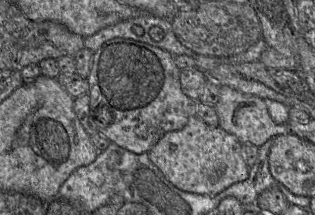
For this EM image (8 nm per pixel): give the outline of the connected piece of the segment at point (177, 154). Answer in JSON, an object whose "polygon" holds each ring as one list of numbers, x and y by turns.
{"polygon":[[197,115,177,131,164,134,148,152,150,161,178,189,215,196,249,177,250,168,243,157,242,143,220,126,211,127]]}

